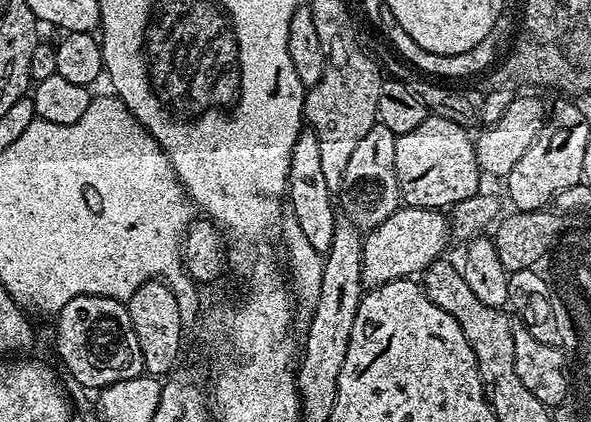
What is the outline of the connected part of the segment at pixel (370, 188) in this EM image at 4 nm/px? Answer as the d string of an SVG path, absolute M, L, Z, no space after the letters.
M377 123L367 129L363 141L359 141L355 153L351 153L351 161L347 161L347 173L343 175L343 185L339 192L339 207L350 224L362 233L375 230L391 213L402 206L399 193L399 181L395 177L395 141L397 136L387 129L387 125Z

